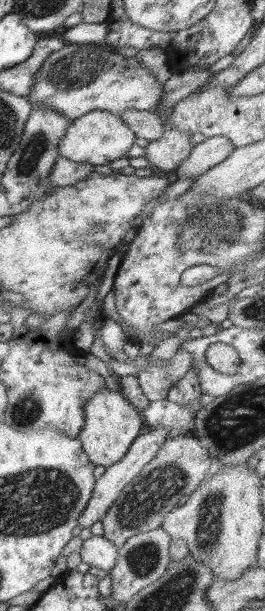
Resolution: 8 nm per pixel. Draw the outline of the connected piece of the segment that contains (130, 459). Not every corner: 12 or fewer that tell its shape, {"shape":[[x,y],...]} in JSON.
{"shape":[[170,429],[138,436],[96,479],[78,518],[87,531],[156,457]]}

